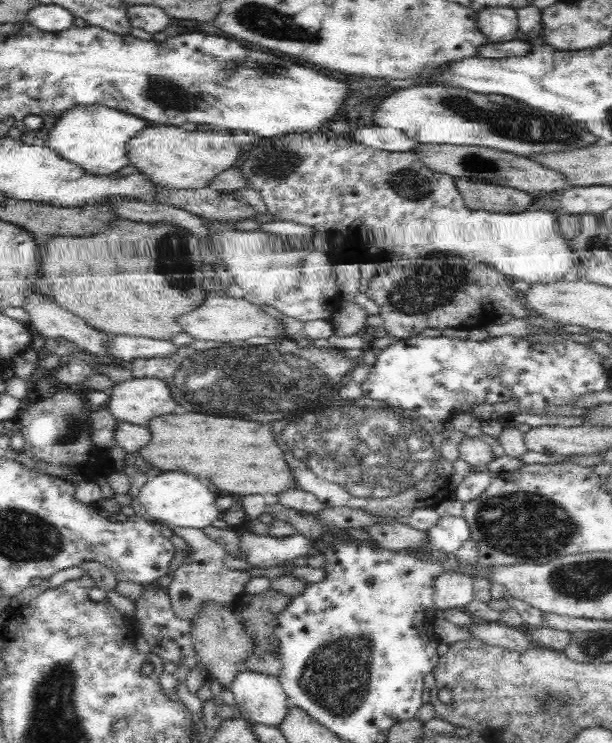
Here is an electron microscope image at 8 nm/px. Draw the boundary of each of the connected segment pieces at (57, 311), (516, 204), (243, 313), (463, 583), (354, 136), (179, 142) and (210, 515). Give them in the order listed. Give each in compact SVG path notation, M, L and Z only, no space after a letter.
M37 289L36 294L28 298L28 306L24 306L24 310L30 316L38 334L53 339L62 336L69 342L74 340L74 344L79 345L83 351L92 356L104 354L104 350L100 348L104 338L96 332L95 327L90 328L82 317L54 302L47 292L44 298L44 289Z
M456 177L454 181L469 209L504 214L516 214L526 209L535 210L531 204L531 196L516 188L489 185L464 177Z
M210 291L199 305L190 313L176 318L182 331L191 336L194 341L204 340L210 342L234 342L245 341L252 336L268 336L276 338L283 334L284 327L268 315L258 305L247 299L233 299L220 295L216 291Z
M444 572L435 583L437 611L458 610L473 600L473 578L462 573Z
M375 125L356 128L351 134L351 139L364 146L388 152L411 151L418 144L410 141L402 132Z
M152 124L127 142L131 165L137 173L146 175L152 183L161 188L195 189L206 187L207 182L220 172L235 167L240 144L226 134L212 132L189 132L176 126Z
M180 471L151 474L138 491L137 499L145 508L147 518L159 520L167 526L202 530L221 515L220 507L216 505L216 490L197 476Z

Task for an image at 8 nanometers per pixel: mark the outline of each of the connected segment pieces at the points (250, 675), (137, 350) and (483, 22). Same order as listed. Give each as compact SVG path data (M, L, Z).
M242 670L230 688L236 709L258 723L278 726L288 711L279 677Z
M125 334L113 335L110 344L111 354L125 361L129 361L131 358L165 357L176 349L177 347L170 340Z
M486 8L478 12L478 26L487 42L492 44L516 39L519 29L514 8Z

